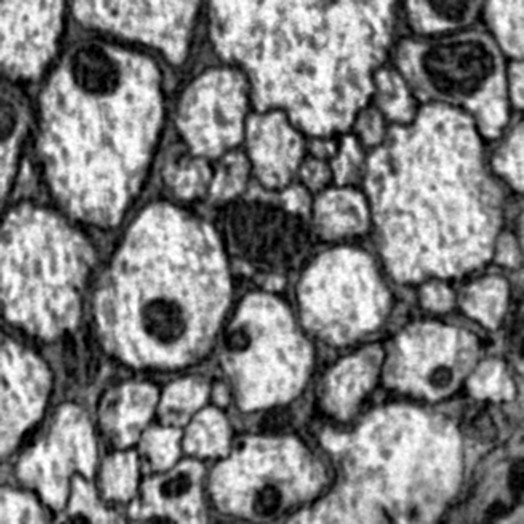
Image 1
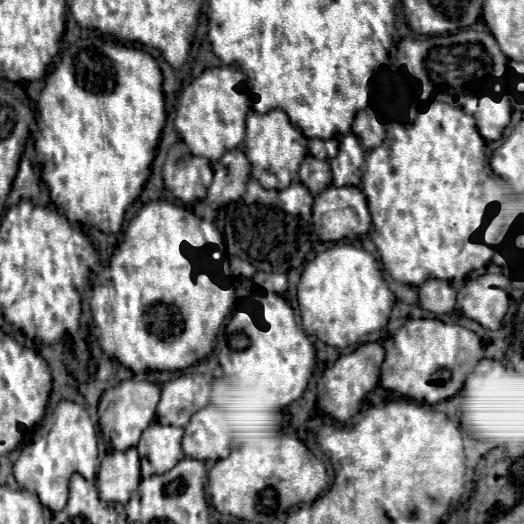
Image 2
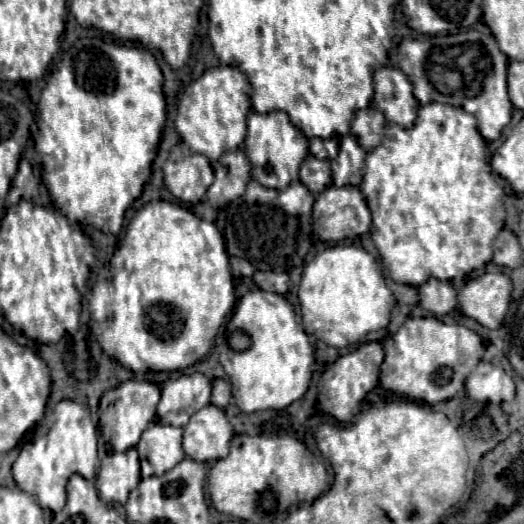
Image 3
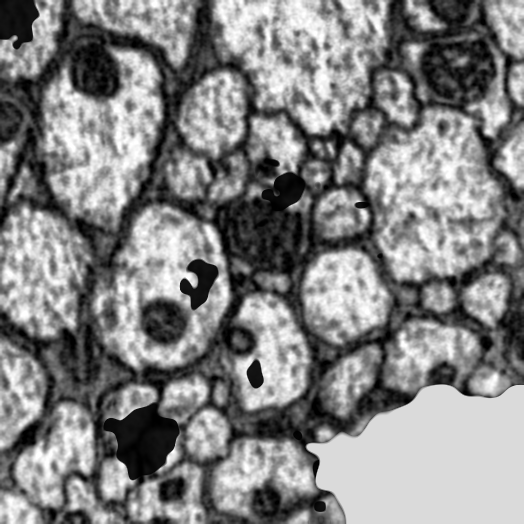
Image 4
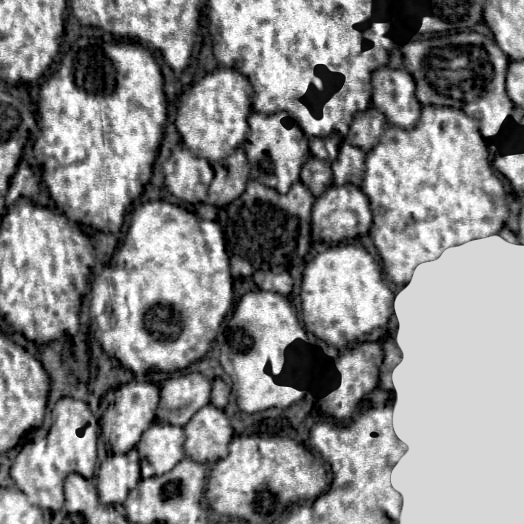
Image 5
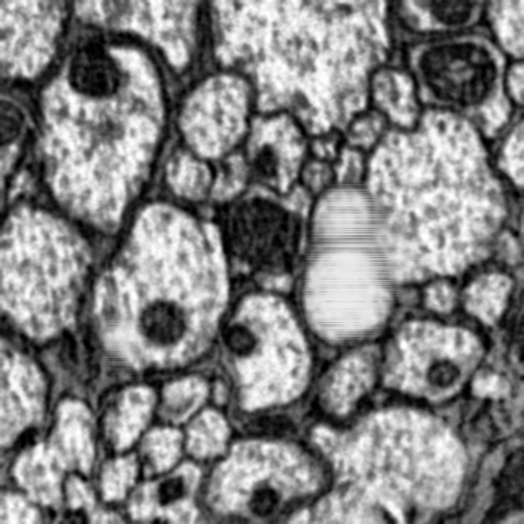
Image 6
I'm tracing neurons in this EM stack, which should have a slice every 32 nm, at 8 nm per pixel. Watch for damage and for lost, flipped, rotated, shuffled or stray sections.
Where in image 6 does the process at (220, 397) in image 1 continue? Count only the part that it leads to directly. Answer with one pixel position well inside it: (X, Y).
(221, 392)

